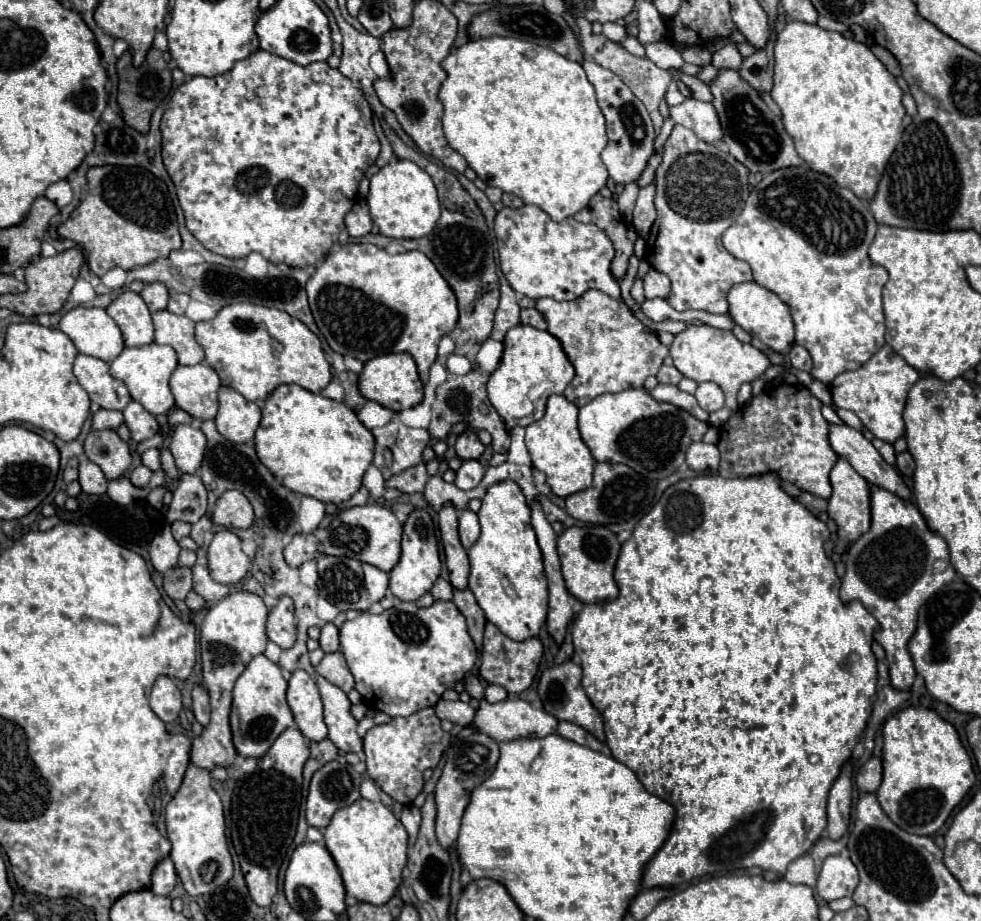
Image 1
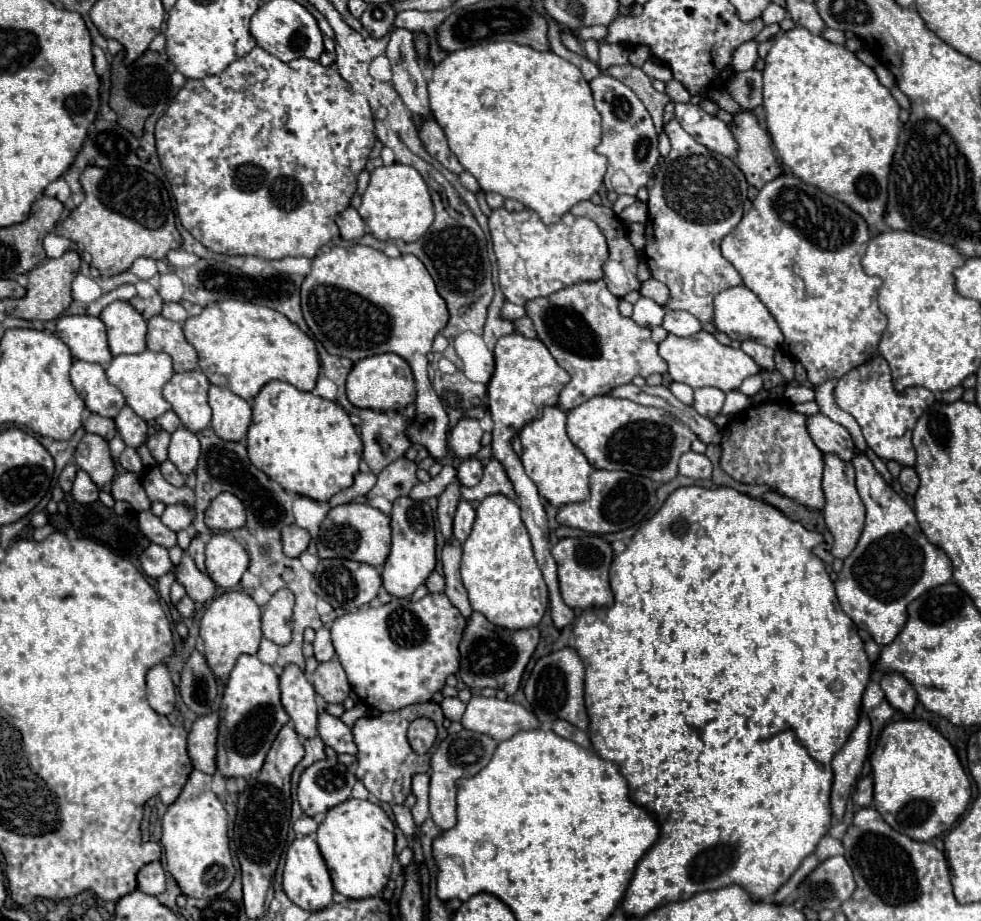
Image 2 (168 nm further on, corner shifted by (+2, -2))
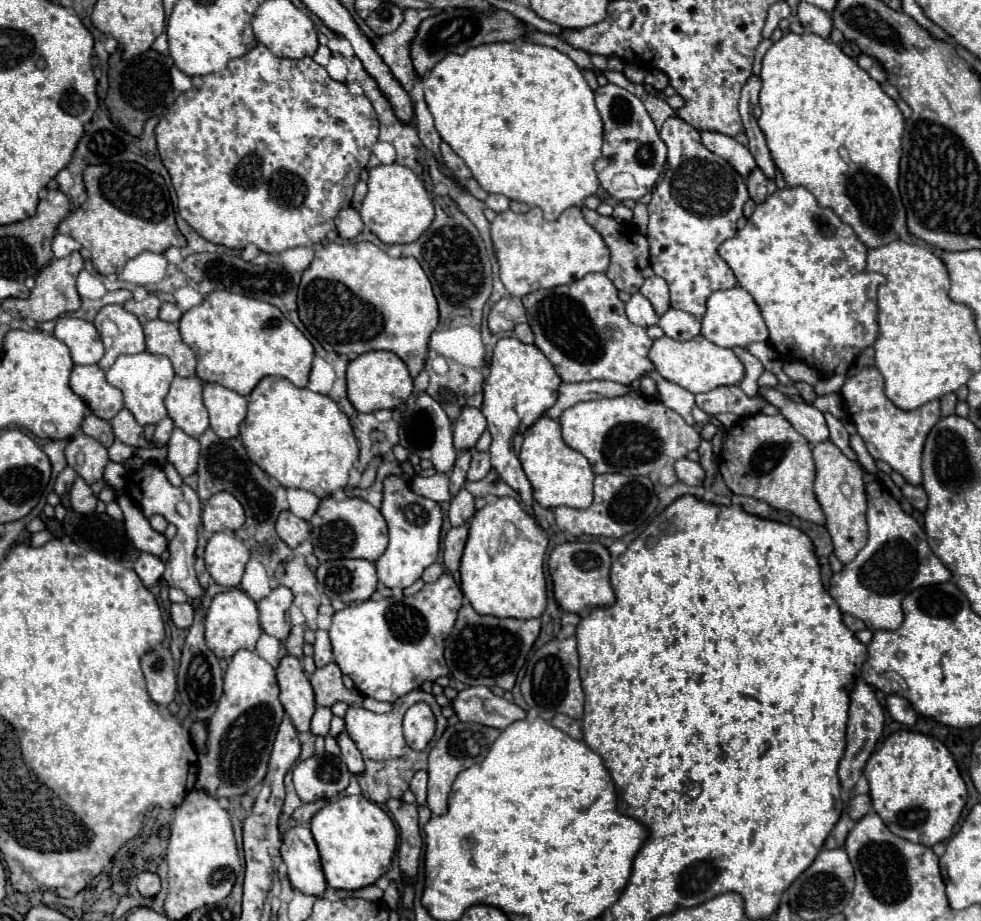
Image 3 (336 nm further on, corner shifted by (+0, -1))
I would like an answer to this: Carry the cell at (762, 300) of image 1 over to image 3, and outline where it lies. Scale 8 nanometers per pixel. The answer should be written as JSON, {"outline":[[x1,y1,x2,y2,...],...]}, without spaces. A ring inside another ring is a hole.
{"outline":[[735,286,731,290,713,292,707,300,707,312,705,312,701,324,703,324,701,334,709,342,713,342,717,346,725,346,725,348,735,348,735,346,747,348,751,342,765,342,769,338,769,330,765,326,759,306,755,304,753,296,741,286]]}

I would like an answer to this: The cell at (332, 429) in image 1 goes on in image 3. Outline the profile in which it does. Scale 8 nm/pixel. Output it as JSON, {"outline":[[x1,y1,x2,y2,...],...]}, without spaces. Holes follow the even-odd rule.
{"outline":[[265,376,249,394,249,414,241,424,239,436,247,448,247,456,281,486,309,490,319,498,327,498,335,490,345,488,349,470,359,458,359,446,351,422,339,406,329,396,321,396,309,388,297,388,281,376]]}

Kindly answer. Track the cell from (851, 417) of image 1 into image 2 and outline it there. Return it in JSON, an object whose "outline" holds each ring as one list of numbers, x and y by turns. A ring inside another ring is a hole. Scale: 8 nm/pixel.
{"outline":[[837,379,825,381,823,385,819,385,819,387,815,389,815,401,817,401,817,405,819,405,819,411,821,411,823,415,827,415,831,421,843,425,843,427,851,433,851,439,853,439,855,447,857,447,861,453,867,453,867,443,865,443,863,435,861,435,861,429,859,429,857,421,855,421,849,413,845,413,843,409,839,409,839,407,835,405,835,397,833,397,835,381,837,381]]}

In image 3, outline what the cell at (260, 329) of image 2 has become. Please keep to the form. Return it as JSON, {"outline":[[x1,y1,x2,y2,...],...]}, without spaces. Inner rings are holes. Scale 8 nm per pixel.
{"outline":[[211,292,199,306,191,308,181,316,179,322,183,342,195,352,197,376,203,382,215,382,225,388,235,390,241,396,249,396,253,388,265,376,283,376,299,388,309,384,309,372,313,364,313,344,303,336,303,332,281,314,281,310,253,300,247,296,237,296,233,292]]}

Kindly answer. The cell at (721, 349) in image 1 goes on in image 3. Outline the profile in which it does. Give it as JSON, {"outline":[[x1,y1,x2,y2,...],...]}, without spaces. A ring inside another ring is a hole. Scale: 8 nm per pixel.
{"outline":[[701,334,687,342,679,342,669,336,661,336,659,340,653,342,653,348,649,350,649,358,663,378,683,386,685,390,689,390,693,394,709,392,717,386,739,384,745,378,745,366,739,360,739,356,731,348,721,348,721,346,709,342]]}

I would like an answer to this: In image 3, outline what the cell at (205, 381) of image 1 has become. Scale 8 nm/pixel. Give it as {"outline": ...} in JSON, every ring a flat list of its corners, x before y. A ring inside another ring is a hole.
{"outline":[[175,376,165,406,177,428,197,438,209,428,209,412,203,404,203,382,197,376]]}

